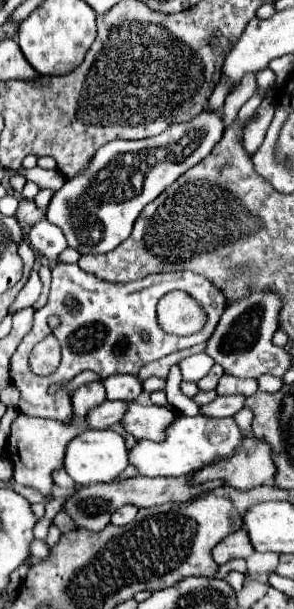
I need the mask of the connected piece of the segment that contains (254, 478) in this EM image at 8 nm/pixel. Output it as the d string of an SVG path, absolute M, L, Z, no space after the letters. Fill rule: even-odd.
M243 435L241 445L227 459L215 461L203 467L195 475L195 483L205 483L207 479L223 479L225 485L235 489L253 489L265 485L275 477L275 461L271 459L271 447L255 435Z

